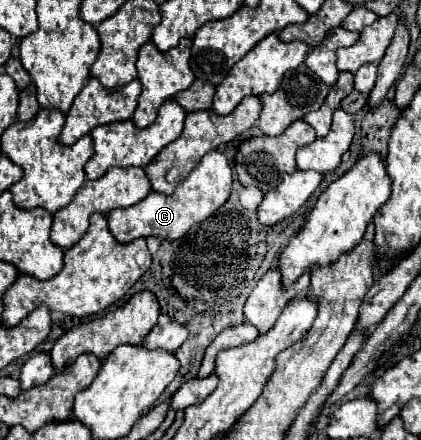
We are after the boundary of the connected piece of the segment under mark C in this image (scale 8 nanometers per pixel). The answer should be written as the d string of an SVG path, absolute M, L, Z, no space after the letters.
M211 151L199 161L199 165L189 173L189 177L171 195L149 193L137 205L131 205L125 209L113 209L107 215L109 231L119 243L131 243L133 239L151 237L151 235L161 237L161 239L179 239L195 223L205 221L229 199L231 183L233 183L233 171L225 155L221 151Z

